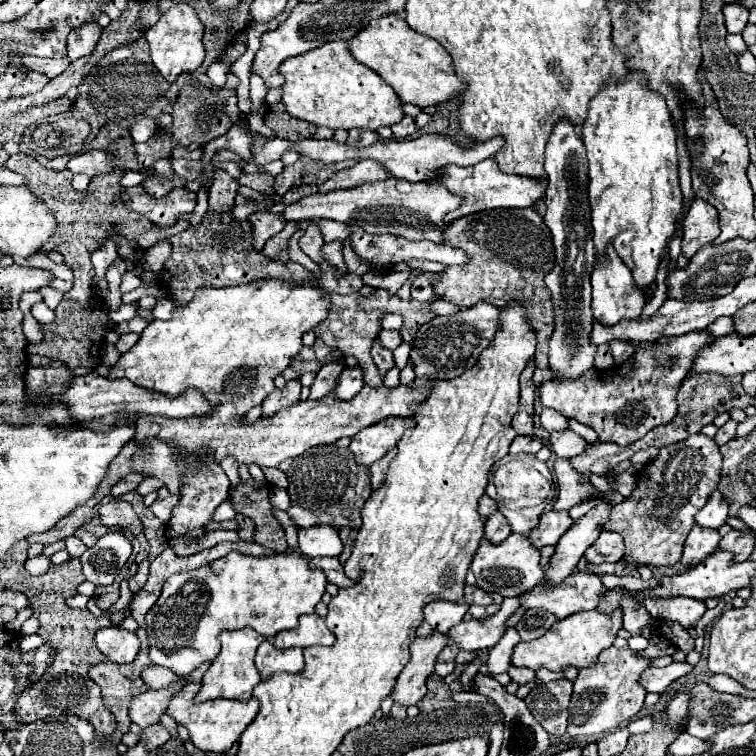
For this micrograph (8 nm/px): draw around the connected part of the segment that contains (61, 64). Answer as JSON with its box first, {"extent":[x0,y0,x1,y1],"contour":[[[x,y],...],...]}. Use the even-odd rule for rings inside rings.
{"extent":[18,56,70,79],"contour":[[[34,56],[18,57],[18,63],[26,65],[26,67],[32,67],[36,71],[42,71],[50,79],[64,73],[70,67],[70,61],[66,61],[66,59],[38,59]]]}

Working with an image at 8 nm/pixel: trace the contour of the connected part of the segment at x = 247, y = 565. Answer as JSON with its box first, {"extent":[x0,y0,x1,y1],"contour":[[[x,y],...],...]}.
{"extent":[146,551,326,675],"contour":[[[238,551],[228,553],[222,559],[206,563],[194,571],[172,575],[160,593],[160,599],[146,615],[146,631],[150,639],[150,661],[154,665],[164,665],[176,675],[192,673],[200,663],[212,661],[220,651],[218,635],[226,629],[252,627],[264,637],[274,637],[284,629],[298,625],[298,617],[312,613],[316,603],[326,591],[326,577],[320,569],[310,569],[310,561],[300,551],[274,553],[270,557],[250,557]]]}

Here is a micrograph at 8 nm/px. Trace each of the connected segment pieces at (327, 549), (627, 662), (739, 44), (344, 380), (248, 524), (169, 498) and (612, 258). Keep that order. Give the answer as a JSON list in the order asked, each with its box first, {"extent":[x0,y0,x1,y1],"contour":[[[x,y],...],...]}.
[{"extent":[298,525,342,557],"contour":[[[316,525],[310,529],[298,529],[300,551],[314,557],[338,557],[342,553],[342,541],[338,529],[332,525]]]},{"extent":[568,645,652,735],"contour":[[[612,645],[604,653],[600,653],[598,663],[594,667],[580,669],[574,681],[574,693],[568,707],[568,735],[602,735],[618,727],[622,721],[632,719],[644,707],[646,689],[640,685],[640,677],[650,665],[652,661],[640,657],[636,651],[628,647],[618,649]]]},{"extent":[726,33,748,55],"contour":[[[732,33],[726,35],[726,45],[730,47],[730,51],[734,55],[740,55],[740,53],[744,53],[748,49],[746,43],[744,43],[744,39],[742,39],[742,35],[732,35]]]},{"extent":[334,367,364,401],"contour":[[[344,367],[342,375],[340,375],[340,381],[338,381],[336,389],[334,389],[336,397],[340,401],[348,401],[354,395],[358,395],[360,389],[364,387],[364,379],[362,377],[364,377],[364,371],[360,371],[358,367]]]},{"extent":[236,515,252,541],"contour":[[[236,515],[236,523],[238,523],[238,535],[242,541],[252,541],[252,519],[248,517],[240,517]]]},{"extent":[150,487,178,523],"contour":[[[162,487],[158,491],[158,499],[150,505],[150,511],[162,521],[166,523],[170,517],[172,517],[172,509],[176,507],[176,501],[178,501],[178,493],[170,493],[166,487]]]},{"extent":[592,245,646,325],"contour":[[[608,245],[604,255],[596,255],[596,265],[592,271],[592,311],[598,321],[604,325],[620,323],[622,319],[636,319],[642,313],[642,307],[646,305],[644,291],[634,283],[630,269],[622,265],[620,257],[616,255],[614,247]]]}]

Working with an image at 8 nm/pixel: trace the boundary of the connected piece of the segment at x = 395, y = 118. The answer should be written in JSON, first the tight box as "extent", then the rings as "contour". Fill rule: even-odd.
{"extent":[280,41,404,131],"contour":[[[332,41],[304,55],[290,57],[280,65],[280,73],[286,77],[282,101],[288,113],[316,127],[376,131],[378,127],[390,127],[404,119],[402,99],[378,73],[352,57],[346,41]]]}

